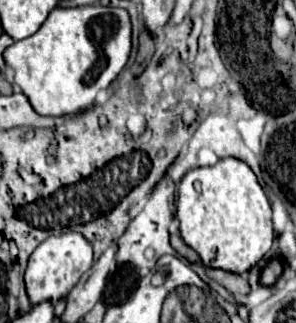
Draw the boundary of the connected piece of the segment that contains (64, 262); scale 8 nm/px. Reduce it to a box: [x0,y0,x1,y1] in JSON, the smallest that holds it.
[24,231,92,305]

